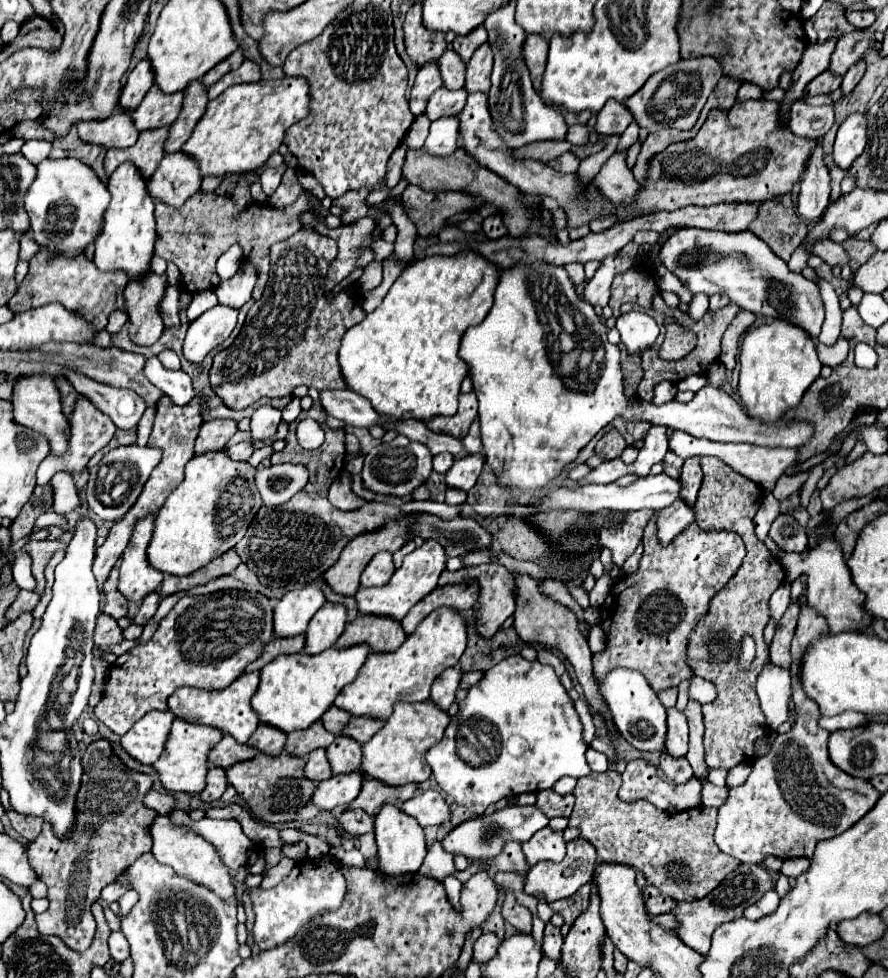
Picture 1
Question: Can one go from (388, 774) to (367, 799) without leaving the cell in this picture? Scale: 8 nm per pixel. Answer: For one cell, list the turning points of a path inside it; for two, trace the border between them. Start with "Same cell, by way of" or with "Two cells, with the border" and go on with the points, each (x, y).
Two cells, with the border (366, 780), (379, 781), (381, 785), (386, 786), (405, 786), (411, 784), (419, 785)

